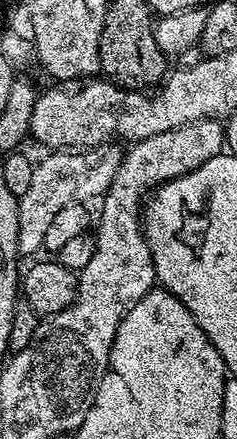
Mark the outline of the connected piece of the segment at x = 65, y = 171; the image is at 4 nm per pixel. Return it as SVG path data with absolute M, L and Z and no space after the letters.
M105 144L83 152L53 151L47 153L47 157L40 162L37 161L26 192L17 199L19 206L16 245L21 255L41 251L46 231L62 208L87 201L86 198L100 198L108 193L123 162L123 149L116 146L119 145Z

